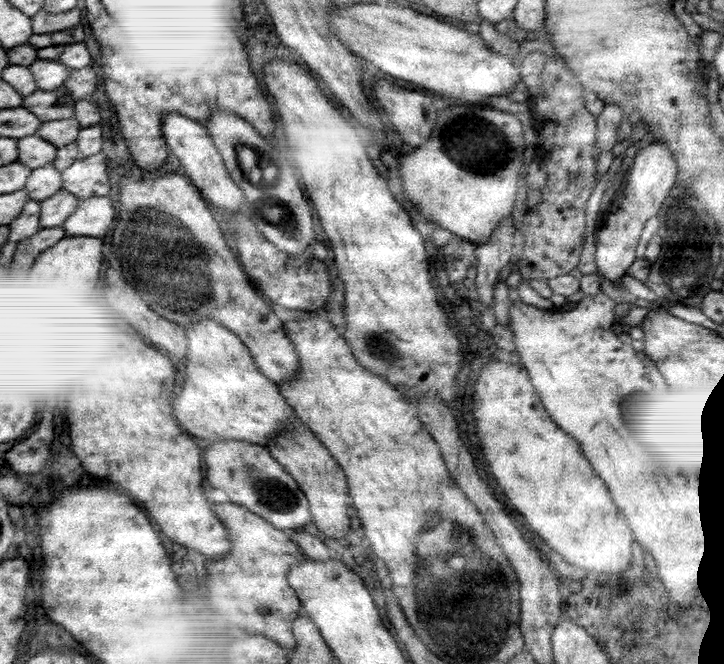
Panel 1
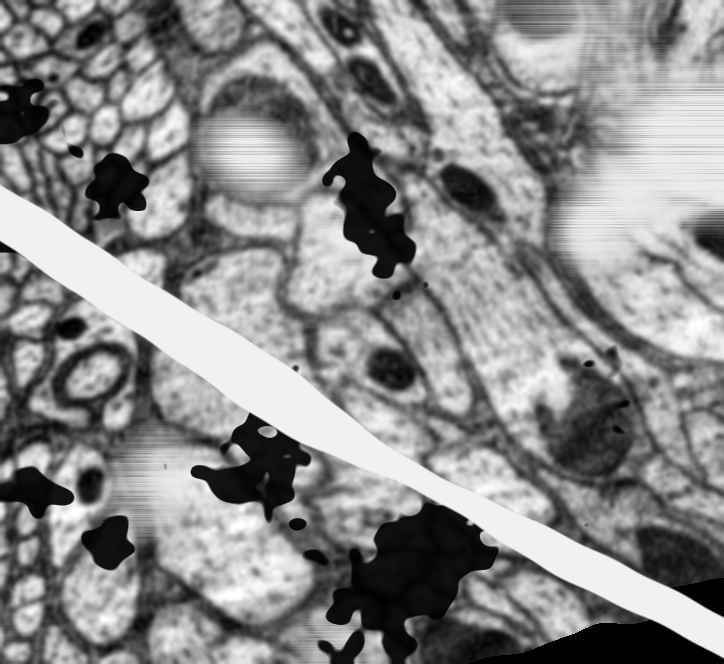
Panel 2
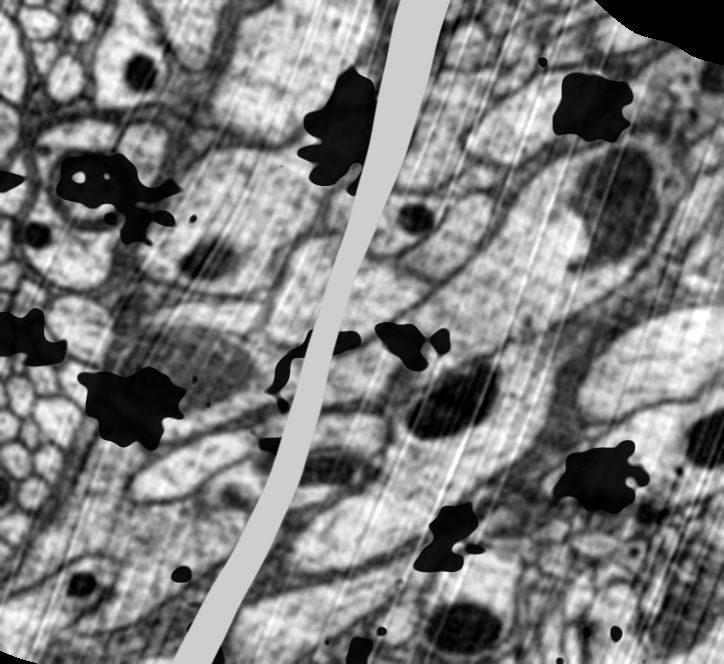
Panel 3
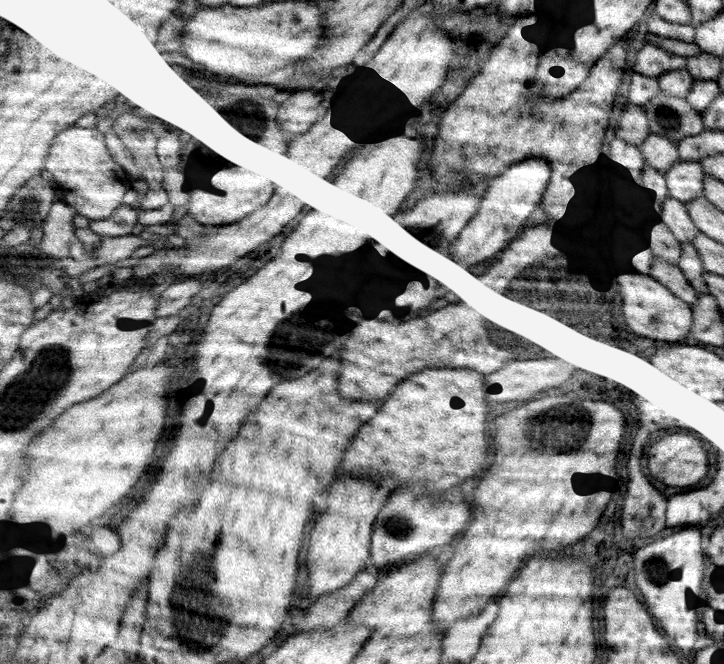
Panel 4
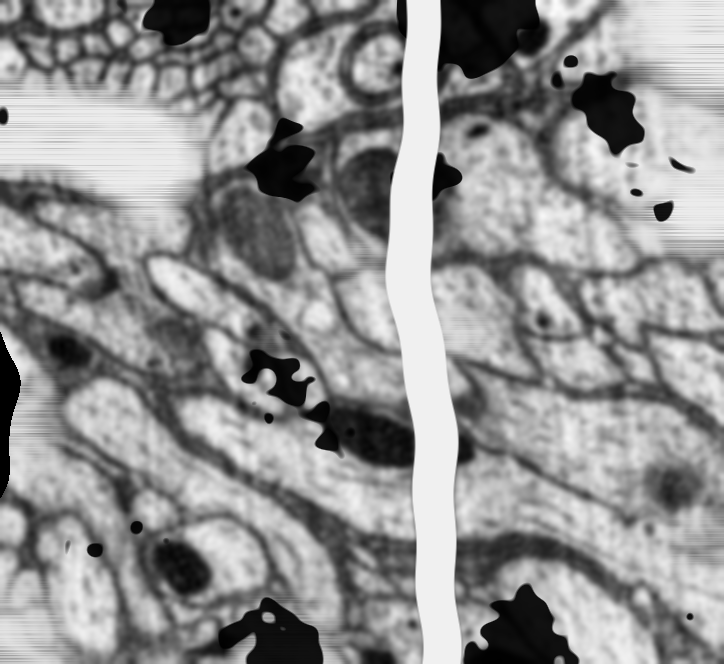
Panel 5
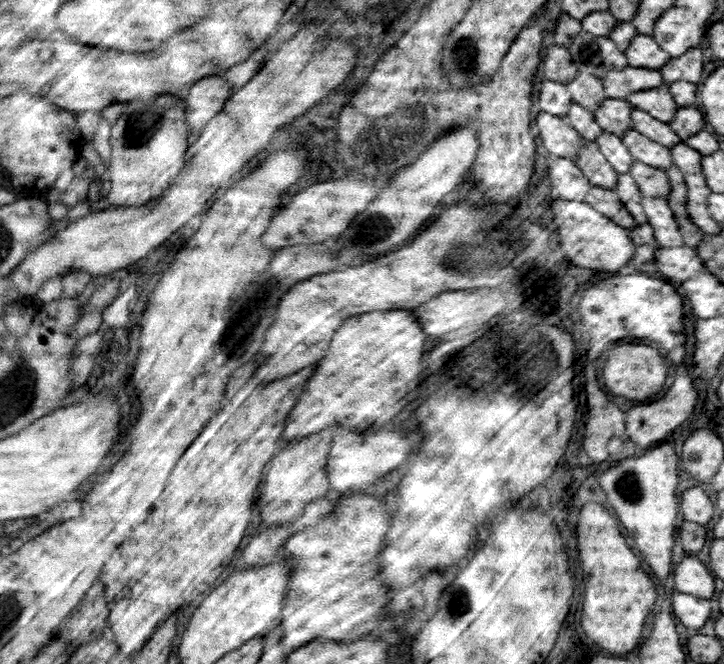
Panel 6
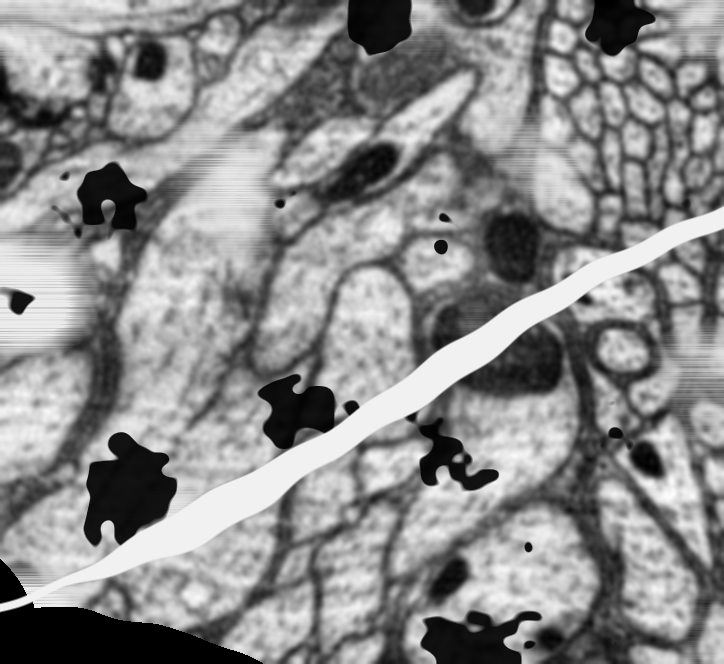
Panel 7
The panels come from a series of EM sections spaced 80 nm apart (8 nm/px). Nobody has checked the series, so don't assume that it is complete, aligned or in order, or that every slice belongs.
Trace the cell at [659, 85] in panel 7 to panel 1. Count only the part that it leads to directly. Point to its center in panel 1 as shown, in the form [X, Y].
[0, 153]

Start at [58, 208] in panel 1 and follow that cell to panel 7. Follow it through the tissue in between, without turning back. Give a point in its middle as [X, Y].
[585, 105]

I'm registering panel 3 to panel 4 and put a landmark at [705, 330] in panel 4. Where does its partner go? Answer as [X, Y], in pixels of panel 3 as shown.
[44, 301]

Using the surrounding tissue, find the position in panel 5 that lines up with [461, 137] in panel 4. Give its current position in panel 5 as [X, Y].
[144, 341]

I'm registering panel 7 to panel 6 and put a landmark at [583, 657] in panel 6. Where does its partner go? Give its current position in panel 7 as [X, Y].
[628, 644]

